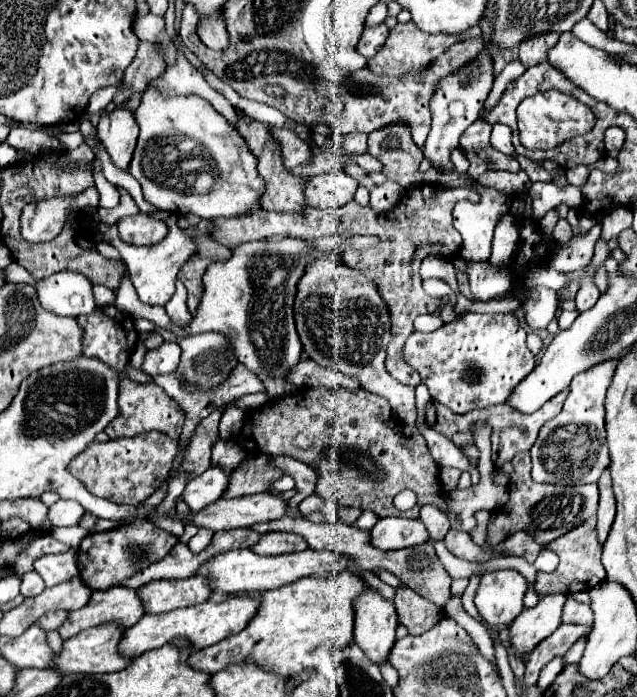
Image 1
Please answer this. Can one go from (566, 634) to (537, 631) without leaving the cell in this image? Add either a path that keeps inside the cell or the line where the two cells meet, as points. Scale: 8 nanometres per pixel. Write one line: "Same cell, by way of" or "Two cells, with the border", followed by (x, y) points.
Two cells, with the border (525, 663), (528, 661), (529, 655), (537, 648), (537, 645), (540, 645), (541, 641), (552, 635), (557, 630), (557, 627), (562, 624)

